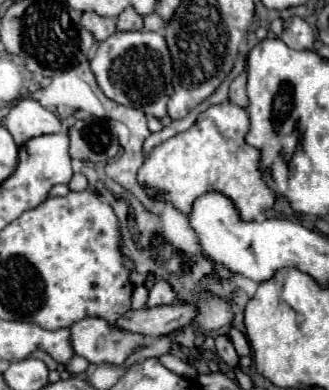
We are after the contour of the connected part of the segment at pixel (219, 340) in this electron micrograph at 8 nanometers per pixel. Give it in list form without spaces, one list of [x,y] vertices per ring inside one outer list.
[[[219,335],[215,337],[215,349],[217,349],[217,355],[229,365],[229,367],[237,367],[239,365],[239,355],[235,353],[233,349],[233,343],[227,335]]]

